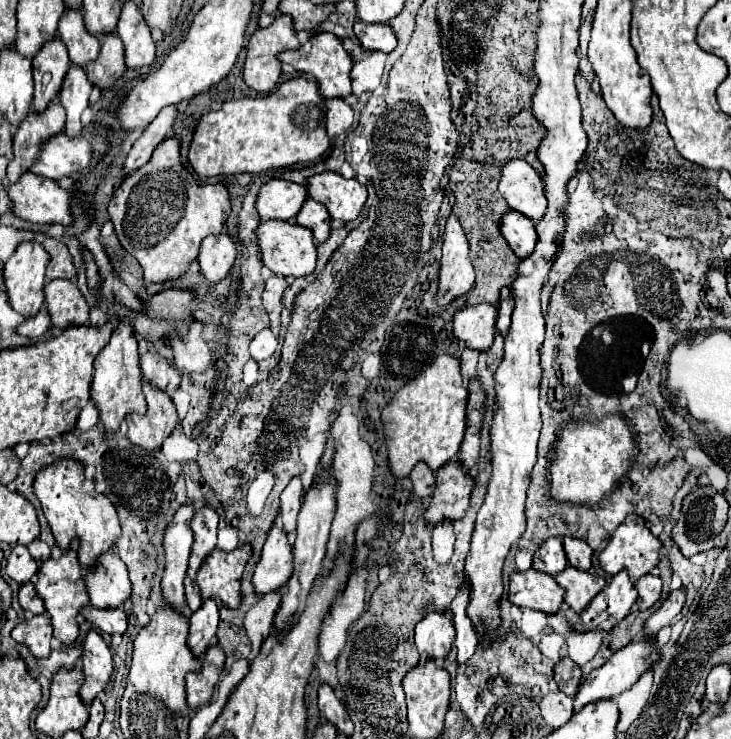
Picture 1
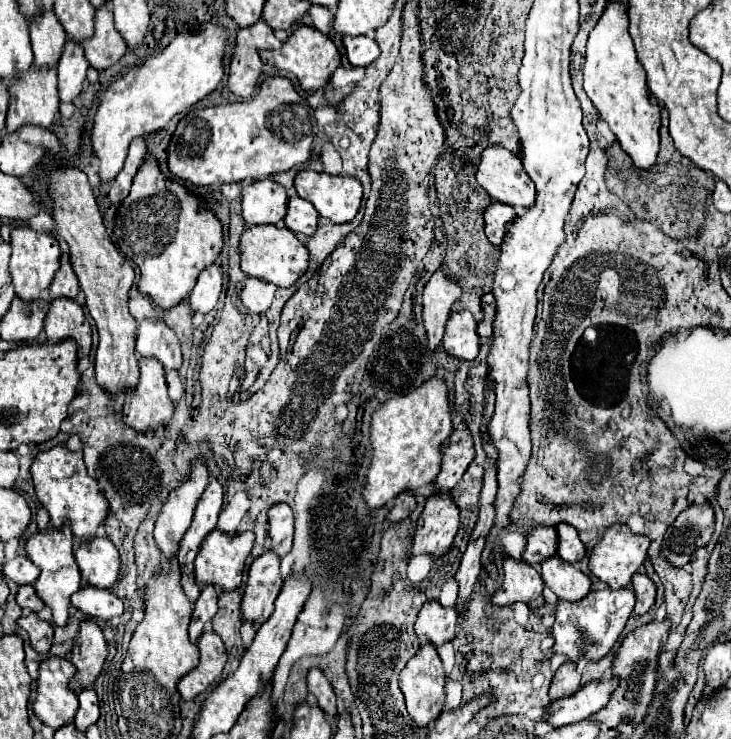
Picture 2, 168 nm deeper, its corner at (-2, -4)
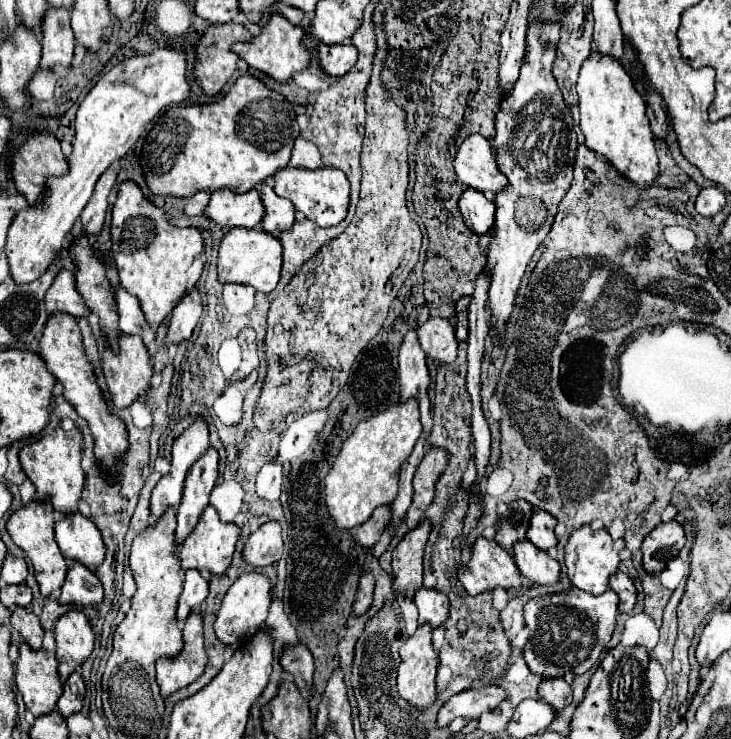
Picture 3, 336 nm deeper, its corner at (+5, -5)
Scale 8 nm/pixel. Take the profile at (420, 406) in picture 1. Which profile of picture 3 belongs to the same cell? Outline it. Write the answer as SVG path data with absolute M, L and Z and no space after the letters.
M408 399L408 403L392 405L386 411L358 423L354 433L344 441L340 453L336 455L336 459L332 463L328 477L326 477L324 507L336 529L354 529L354 527L362 525L366 519L370 519L370 515L376 507L386 505L396 497L396 479L400 473L400 463L404 463L404 459L408 459L418 437L420 437L420 411L418 411L416 403L412 403L410 399Z

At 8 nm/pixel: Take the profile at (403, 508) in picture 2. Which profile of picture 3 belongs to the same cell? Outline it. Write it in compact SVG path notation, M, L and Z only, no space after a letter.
M384 505L384 507L378 507L364 525L360 525L352 531L352 539L358 545L370 549L380 539L380 531L384 531L386 521L388 521L388 507Z

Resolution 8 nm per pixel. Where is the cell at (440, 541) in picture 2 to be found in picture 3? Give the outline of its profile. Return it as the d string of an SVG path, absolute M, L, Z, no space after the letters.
M422 521L416 529L408 531L392 553L392 591L412 599L416 587L422 585L422 557L428 541L430 523Z

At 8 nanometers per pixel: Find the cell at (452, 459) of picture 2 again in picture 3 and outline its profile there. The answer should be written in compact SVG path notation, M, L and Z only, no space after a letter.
M428 447L416 475L414 475L414 497L412 497L412 505L406 513L406 525L408 529L414 529L422 517L424 511L428 509L428 505L432 503L434 497L434 485L438 481L438 475L444 471L446 467L446 451L444 449L436 449L436 447Z

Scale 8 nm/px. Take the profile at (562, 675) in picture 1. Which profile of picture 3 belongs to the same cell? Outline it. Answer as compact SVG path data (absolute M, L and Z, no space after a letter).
M544 679L538 687L538 695L556 711L572 703L572 689L564 679Z

